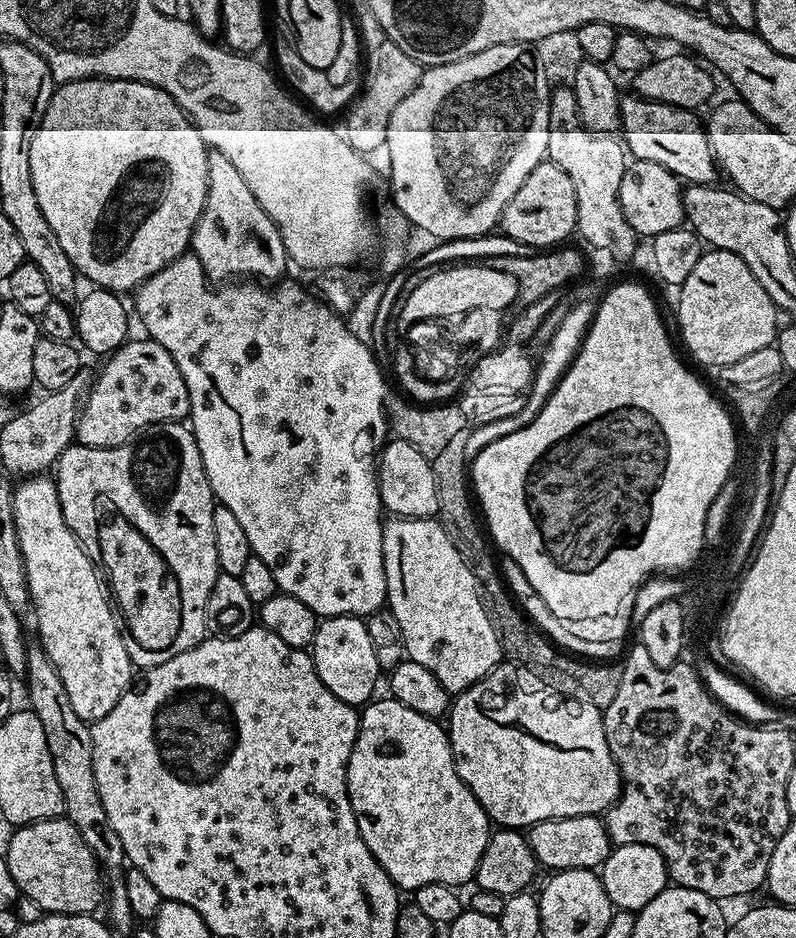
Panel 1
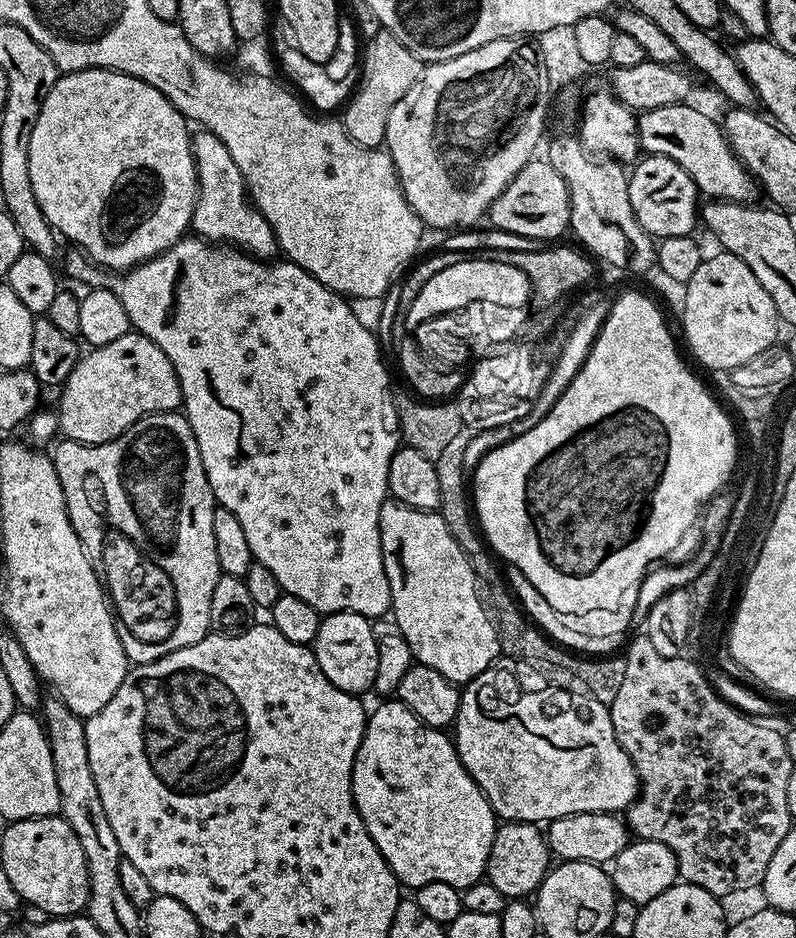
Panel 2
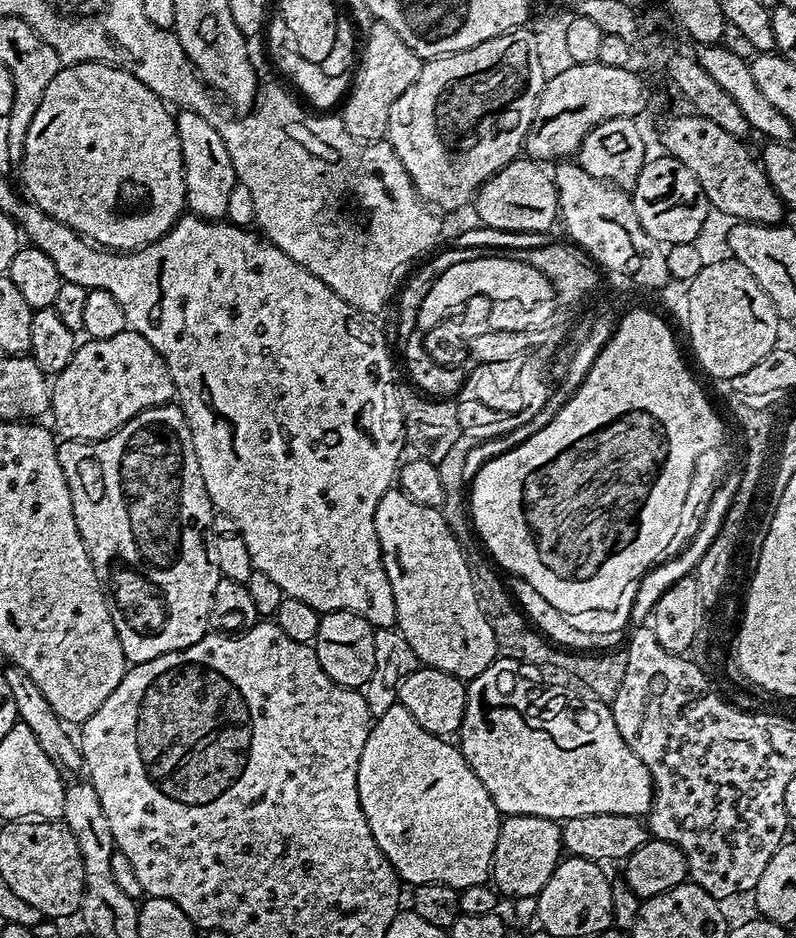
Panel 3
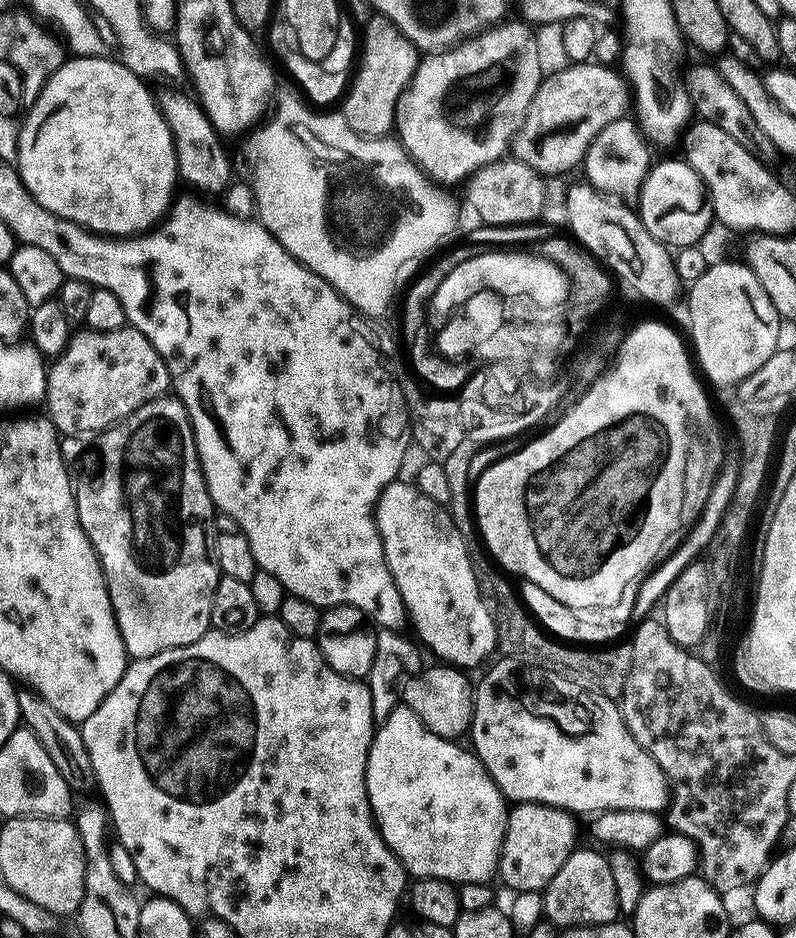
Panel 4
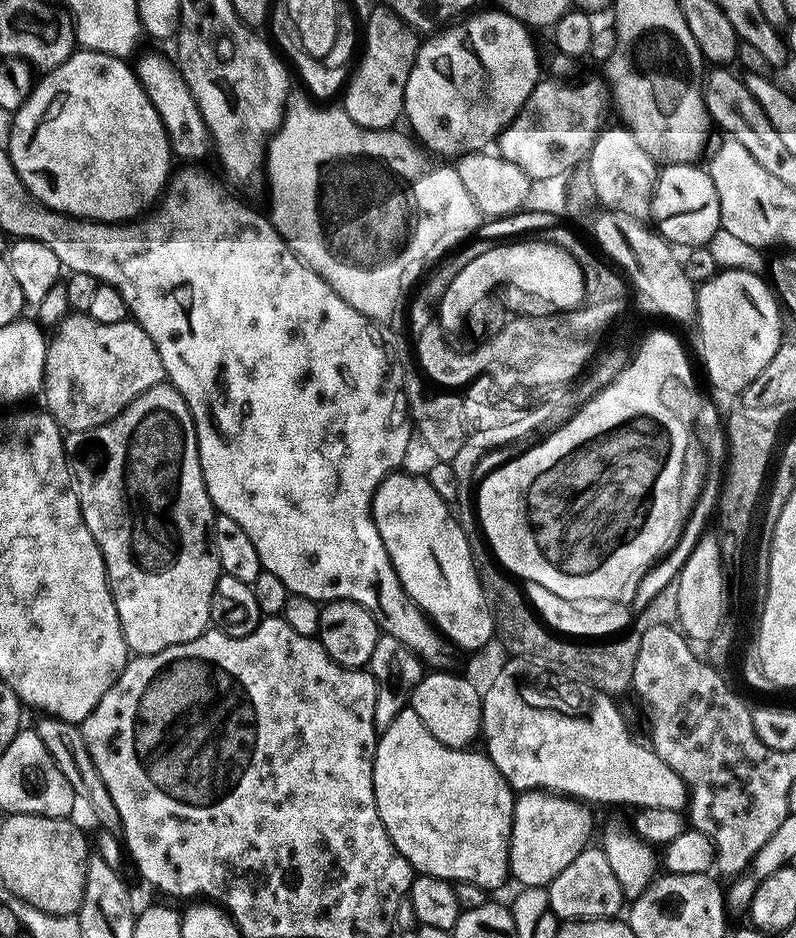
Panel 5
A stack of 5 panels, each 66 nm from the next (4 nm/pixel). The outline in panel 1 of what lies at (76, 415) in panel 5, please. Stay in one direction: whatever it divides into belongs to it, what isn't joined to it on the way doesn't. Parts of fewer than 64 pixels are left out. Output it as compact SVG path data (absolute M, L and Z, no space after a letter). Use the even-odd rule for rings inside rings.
M151 338L129 339L107 357L100 377L78 412L75 439L91 448L127 444L145 428L180 422L189 415L186 382L170 354Z

